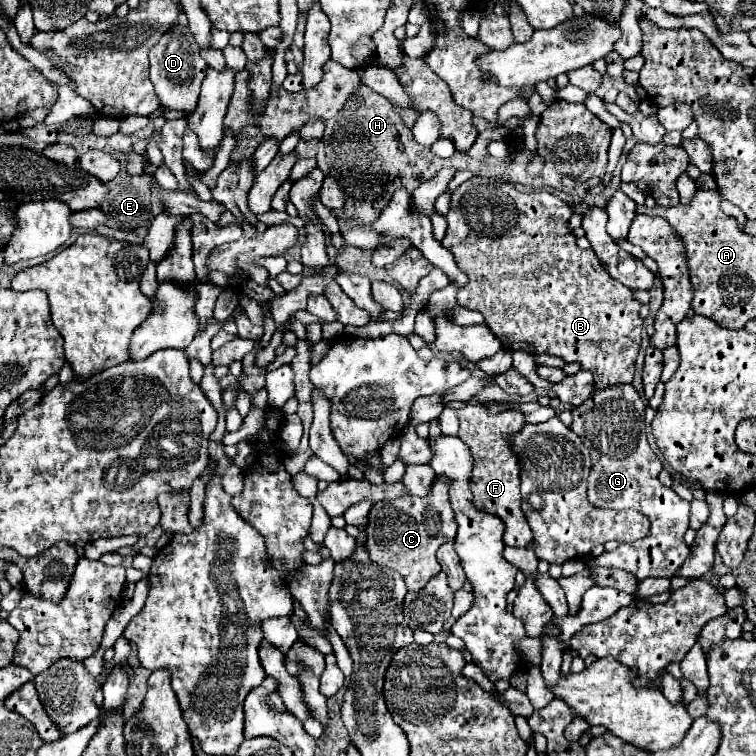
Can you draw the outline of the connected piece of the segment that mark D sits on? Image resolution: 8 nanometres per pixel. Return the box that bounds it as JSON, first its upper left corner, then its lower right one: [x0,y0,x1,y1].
[150,25,208,113]

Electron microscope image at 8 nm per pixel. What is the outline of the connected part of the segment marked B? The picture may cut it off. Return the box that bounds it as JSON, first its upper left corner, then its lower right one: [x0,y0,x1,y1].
[442,177,643,387]

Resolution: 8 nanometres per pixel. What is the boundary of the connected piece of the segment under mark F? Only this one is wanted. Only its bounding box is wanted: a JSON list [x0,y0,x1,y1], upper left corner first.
[458,403,532,547]

